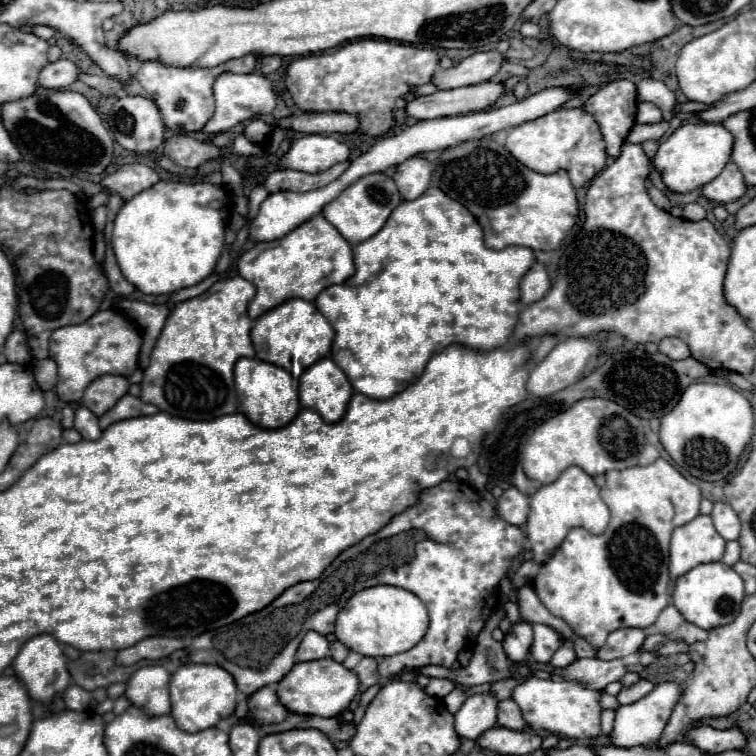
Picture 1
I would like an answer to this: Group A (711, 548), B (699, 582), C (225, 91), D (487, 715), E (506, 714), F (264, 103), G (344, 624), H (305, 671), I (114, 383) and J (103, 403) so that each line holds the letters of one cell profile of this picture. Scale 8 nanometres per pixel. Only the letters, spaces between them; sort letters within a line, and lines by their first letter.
A
B
C F
D
E
G
H
I J

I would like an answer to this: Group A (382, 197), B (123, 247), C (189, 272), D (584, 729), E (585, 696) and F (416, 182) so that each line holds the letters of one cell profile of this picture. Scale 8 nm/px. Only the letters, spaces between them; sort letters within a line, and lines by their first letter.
A
B C
D E
F

